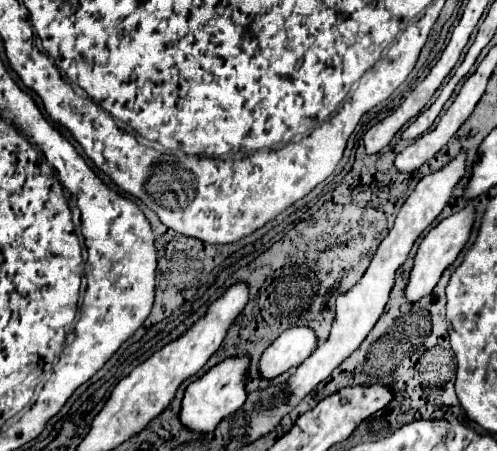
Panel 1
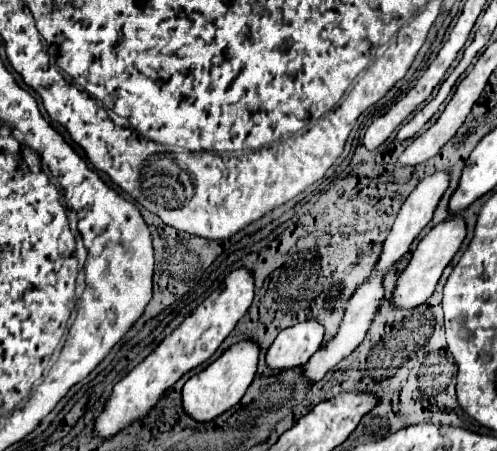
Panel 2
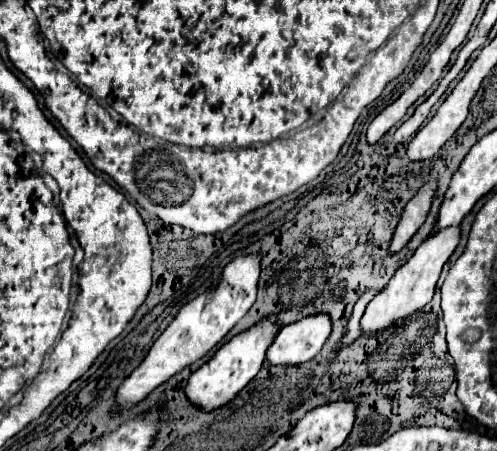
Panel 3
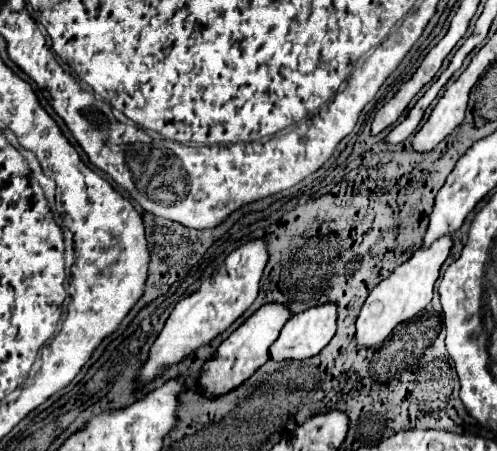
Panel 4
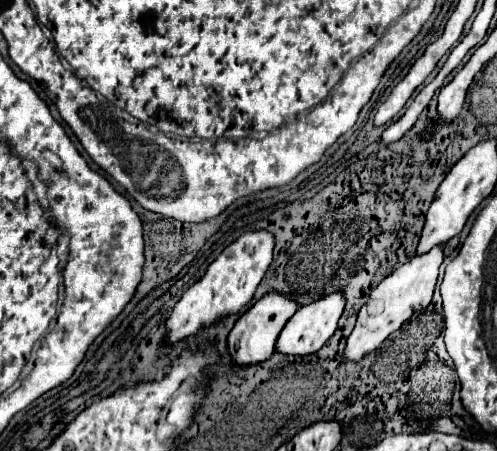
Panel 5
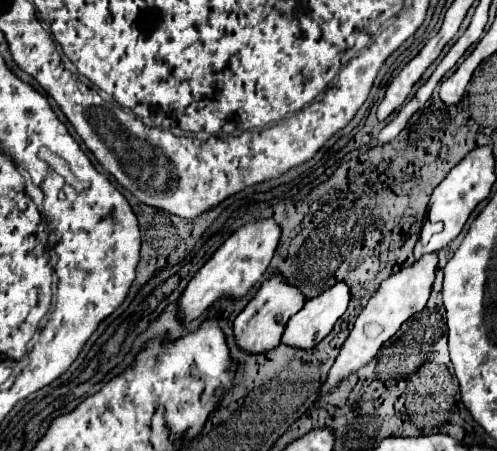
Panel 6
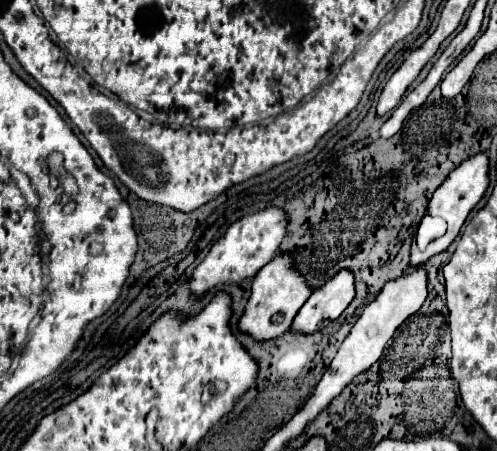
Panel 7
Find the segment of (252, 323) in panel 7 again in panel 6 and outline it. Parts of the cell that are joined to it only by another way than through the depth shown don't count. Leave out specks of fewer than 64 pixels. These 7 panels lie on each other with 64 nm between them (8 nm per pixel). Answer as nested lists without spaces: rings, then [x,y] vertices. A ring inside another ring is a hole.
[[[272,276],[270,280],[266,280],[260,286],[258,294],[248,302],[248,306],[236,316],[236,320],[234,320],[236,346],[246,354],[270,352],[272,348],[276,348],[280,344],[282,332],[284,332],[290,316],[294,316],[302,306],[304,306],[304,298],[302,298],[300,290],[286,284],[284,280],[280,280],[280,276]]]

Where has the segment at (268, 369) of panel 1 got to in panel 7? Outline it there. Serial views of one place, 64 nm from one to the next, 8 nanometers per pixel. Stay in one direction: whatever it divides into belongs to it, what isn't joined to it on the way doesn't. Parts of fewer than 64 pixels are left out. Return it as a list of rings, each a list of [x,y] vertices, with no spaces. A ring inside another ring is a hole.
[[[348,270],[338,272],[322,288],[314,290],[296,314],[290,330],[296,334],[312,334],[334,322],[354,298],[354,276]]]

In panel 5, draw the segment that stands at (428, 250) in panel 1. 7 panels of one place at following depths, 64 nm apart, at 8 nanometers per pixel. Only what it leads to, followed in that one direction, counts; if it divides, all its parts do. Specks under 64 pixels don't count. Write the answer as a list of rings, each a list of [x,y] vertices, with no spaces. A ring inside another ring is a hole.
[[[440,244],[426,254],[416,254],[414,258],[410,258],[406,264],[396,268],[390,276],[386,276],[370,292],[368,302],[362,306],[362,310],[358,314],[356,328],[352,330],[352,334],[348,338],[346,352],[344,352],[346,360],[350,360],[350,362],[362,360],[368,352],[376,350],[394,330],[398,330],[414,312],[420,312],[430,304],[442,260],[444,260],[444,246]]]

